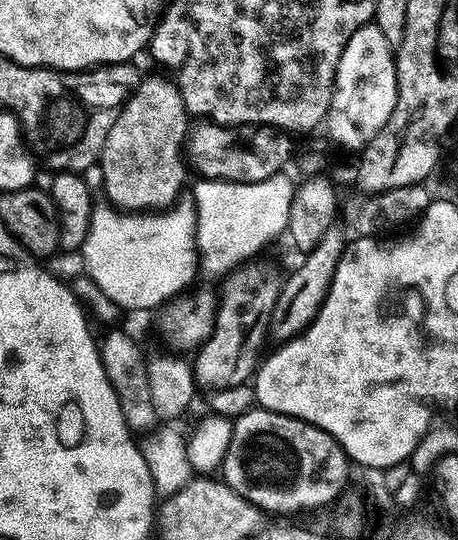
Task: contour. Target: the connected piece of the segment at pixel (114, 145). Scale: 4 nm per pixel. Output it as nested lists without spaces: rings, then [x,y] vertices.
[[[141,78],[140,84],[121,107],[114,125],[110,125],[106,145],[102,145],[98,172],[104,178],[104,195],[109,199],[105,200],[124,213],[159,213],[173,206],[181,198],[184,178],[190,175],[186,166],[186,140],[189,134],[190,116],[175,82],[171,78]]]

